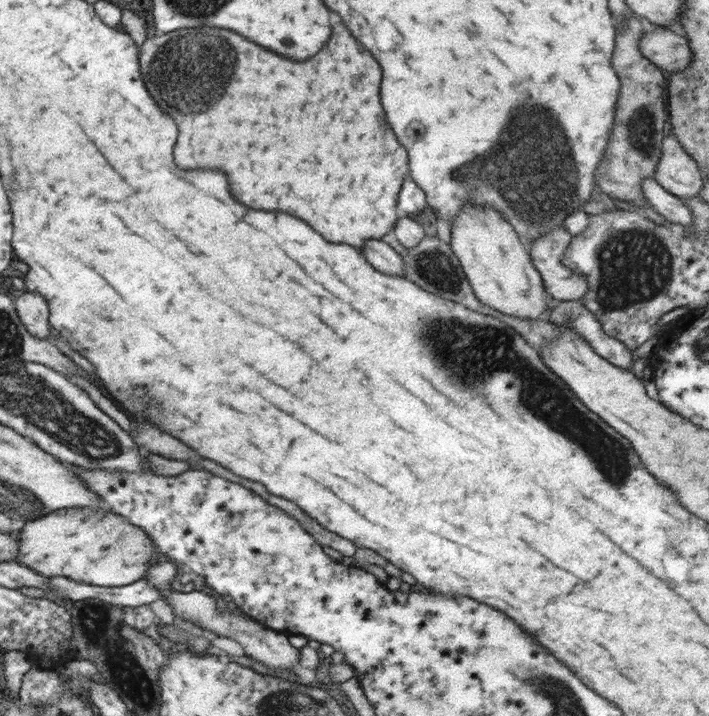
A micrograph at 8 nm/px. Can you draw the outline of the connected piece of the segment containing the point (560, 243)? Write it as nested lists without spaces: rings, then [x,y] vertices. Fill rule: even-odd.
[[[562,226],[540,235],[528,246],[533,265],[542,277],[545,291],[554,302],[579,301],[589,289],[585,276],[576,274],[563,264],[563,252],[571,243],[571,237]]]

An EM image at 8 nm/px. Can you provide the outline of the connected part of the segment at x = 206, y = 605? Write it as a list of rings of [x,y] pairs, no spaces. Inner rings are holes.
[[[159,560],[147,568],[148,572],[146,572],[146,576],[143,578],[143,580],[150,581],[150,585],[154,585],[154,589],[160,591],[160,595],[164,597],[167,604],[172,606],[175,616],[195,622],[204,630],[212,630],[217,636],[226,636],[230,640],[236,640],[244,649],[244,656],[260,662],[268,668],[288,670],[293,669],[298,664],[300,649],[291,646],[287,633],[269,629],[264,624],[255,621],[252,617],[232,612],[229,608],[219,610],[216,599],[201,588],[191,590],[179,587],[177,582],[180,575],[180,567],[171,560]]]

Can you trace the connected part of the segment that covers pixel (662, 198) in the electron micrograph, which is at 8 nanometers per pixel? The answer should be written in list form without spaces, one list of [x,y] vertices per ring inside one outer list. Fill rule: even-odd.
[[[654,177],[643,180],[643,195],[649,206],[661,214],[670,223],[683,224],[691,227],[692,211],[677,196],[664,190]]]

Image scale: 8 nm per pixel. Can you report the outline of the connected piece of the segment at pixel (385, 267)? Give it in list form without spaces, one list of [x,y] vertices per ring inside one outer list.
[[[387,238],[368,239],[360,251],[376,270],[392,276],[403,276],[401,255],[389,245]]]

